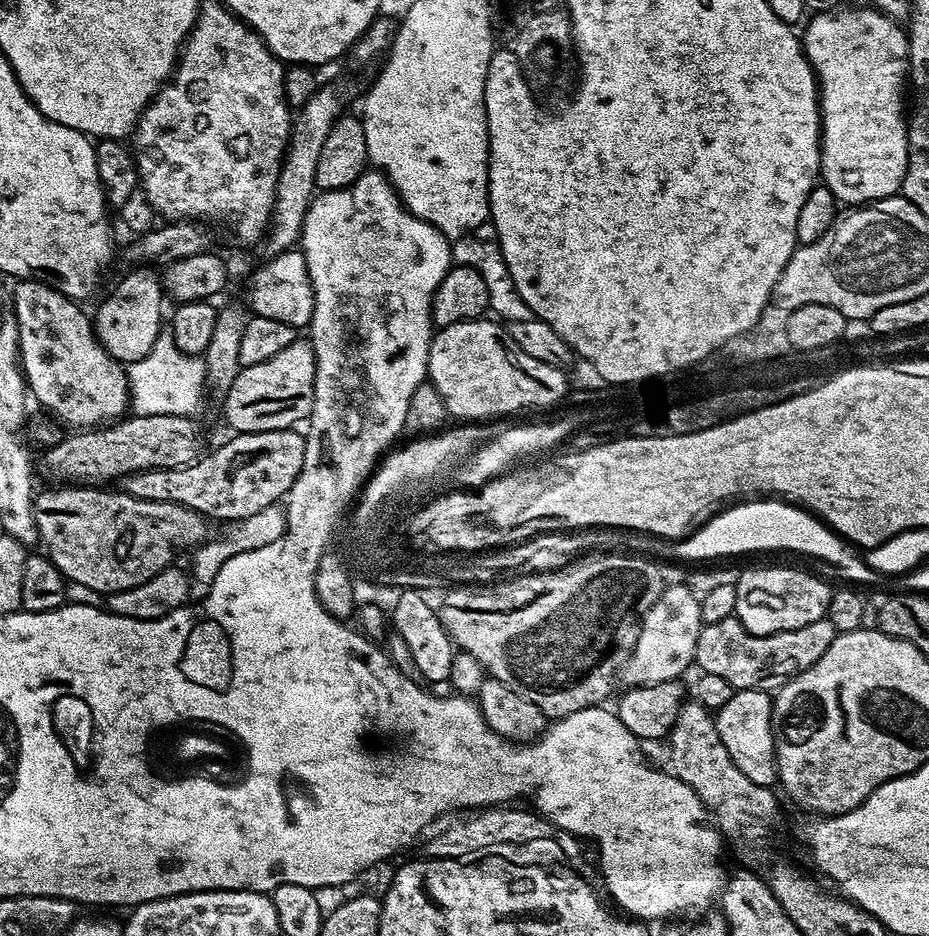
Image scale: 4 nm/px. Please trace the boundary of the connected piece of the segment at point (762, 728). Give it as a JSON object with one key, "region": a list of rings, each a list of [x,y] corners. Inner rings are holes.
{"region":[[[741,688],[733,691],[730,702],[715,713],[718,738],[726,746],[726,754],[734,758],[734,766],[758,786],[772,788],[777,783],[776,737],[772,722],[773,697],[759,688]]]}

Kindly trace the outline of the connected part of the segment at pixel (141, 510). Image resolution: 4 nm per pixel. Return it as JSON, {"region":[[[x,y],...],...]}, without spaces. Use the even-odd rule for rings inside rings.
{"region":[[[72,486],[76,488],[54,488],[50,492],[44,492],[35,497],[34,511],[36,517],[37,530],[39,532],[39,543],[46,551],[48,558],[52,560],[57,569],[61,572],[65,581],[72,581],[74,583],[81,583],[83,586],[88,586],[99,594],[105,592],[117,592],[123,594],[131,588],[136,588],[140,584],[146,583],[147,580],[154,578],[156,574],[164,568],[169,567],[173,563],[172,560],[176,556],[176,551],[179,548],[191,549],[193,546],[203,544],[210,536],[208,531],[209,521],[205,519],[200,512],[195,508],[189,507],[183,503],[177,503],[175,500],[143,500],[137,496],[132,496],[127,490],[120,490],[120,492],[107,492],[107,487],[104,486]]]}

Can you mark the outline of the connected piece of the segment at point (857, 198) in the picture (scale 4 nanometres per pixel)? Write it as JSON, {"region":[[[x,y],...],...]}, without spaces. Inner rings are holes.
{"region":[[[841,6],[833,8],[831,12],[818,12],[811,17],[808,29],[802,32],[804,53],[810,66],[816,71],[816,83],[820,93],[820,175],[823,187],[836,195],[837,201],[844,206],[871,206],[877,200],[885,200],[888,196],[895,196],[904,187],[906,166],[908,165],[908,126],[906,123],[906,81],[910,76],[908,66],[908,33],[897,21],[891,20],[877,8],[861,6],[861,8],[847,8]]]}

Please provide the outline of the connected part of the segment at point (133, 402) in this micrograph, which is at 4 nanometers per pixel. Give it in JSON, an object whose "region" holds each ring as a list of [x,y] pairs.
{"region":[[[168,330],[161,331],[146,358],[127,365],[126,373],[130,408],[137,416],[192,416],[206,393],[205,365],[197,357],[180,352]]]}

